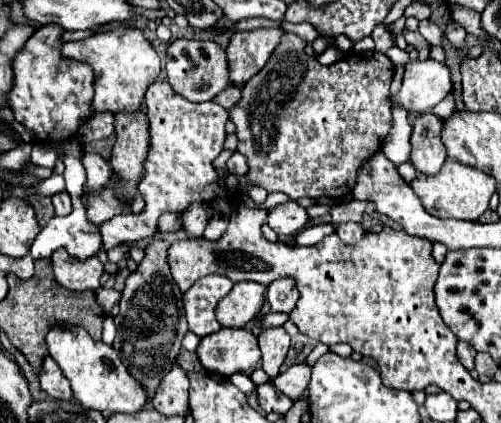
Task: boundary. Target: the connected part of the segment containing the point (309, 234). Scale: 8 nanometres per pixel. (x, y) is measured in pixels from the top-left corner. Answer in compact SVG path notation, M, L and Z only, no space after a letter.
M327 223L327 225L311 225L311 227L305 227L303 231L299 231L295 235L295 245L305 245L305 247L311 247L311 245L317 245L319 241L323 241L323 237L329 237L335 233L335 225Z

